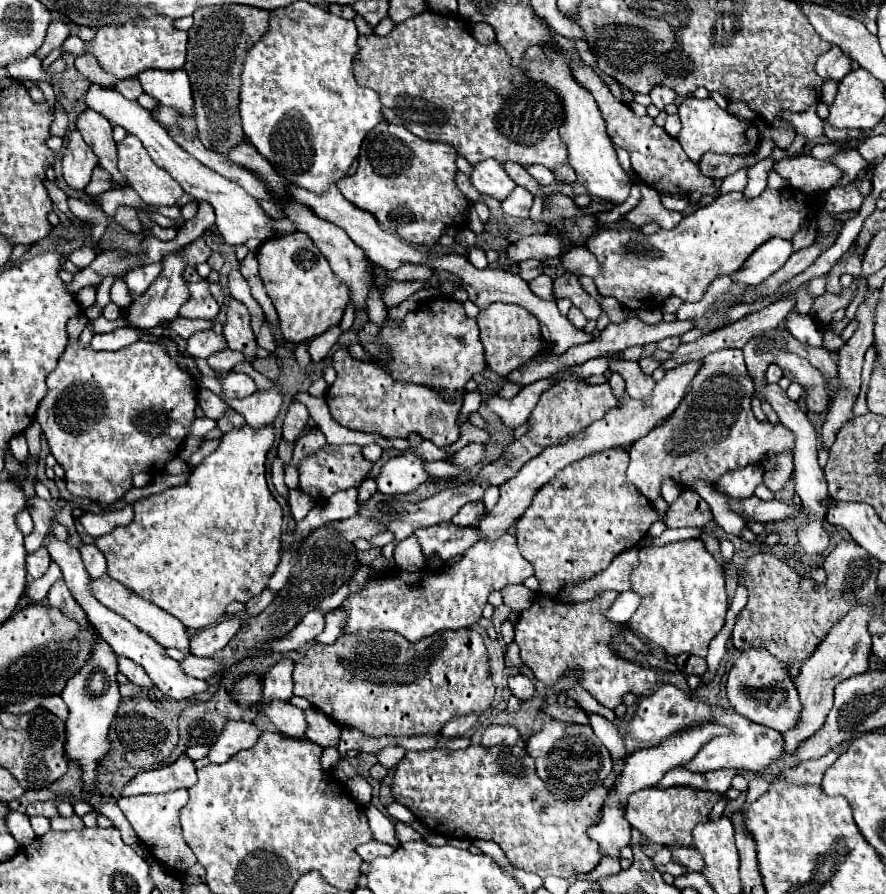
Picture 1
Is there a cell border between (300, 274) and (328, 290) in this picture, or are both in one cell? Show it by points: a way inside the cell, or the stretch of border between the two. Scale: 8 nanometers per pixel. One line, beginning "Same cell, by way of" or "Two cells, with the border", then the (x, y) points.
Same cell, by way of (315, 287)

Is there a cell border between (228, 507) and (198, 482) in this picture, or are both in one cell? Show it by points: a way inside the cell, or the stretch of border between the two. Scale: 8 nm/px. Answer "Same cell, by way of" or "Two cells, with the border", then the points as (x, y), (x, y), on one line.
Same cell, by way of (227, 507)

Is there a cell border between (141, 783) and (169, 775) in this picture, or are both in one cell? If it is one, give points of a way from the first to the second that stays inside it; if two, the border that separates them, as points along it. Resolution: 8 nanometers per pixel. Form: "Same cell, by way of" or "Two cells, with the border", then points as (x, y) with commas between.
Same cell, by way of (154, 778)

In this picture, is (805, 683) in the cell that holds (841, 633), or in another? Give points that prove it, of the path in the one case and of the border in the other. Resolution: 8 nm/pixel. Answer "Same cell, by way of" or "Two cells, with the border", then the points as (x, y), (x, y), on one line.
Same cell, by way of (827, 658)

